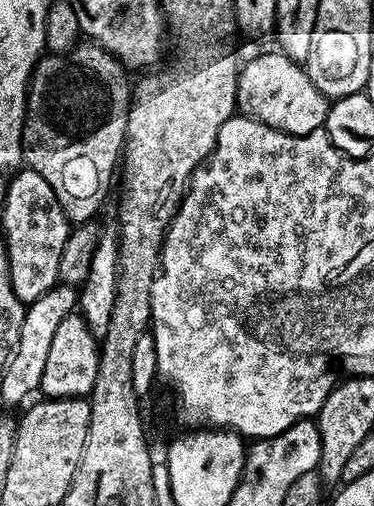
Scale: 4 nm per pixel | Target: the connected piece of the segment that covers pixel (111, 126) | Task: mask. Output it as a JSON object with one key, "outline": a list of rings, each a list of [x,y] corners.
{"outline":[[[80,43],[76,48],[60,56],[44,55],[37,61],[32,69],[32,77],[28,81],[28,103],[24,111],[24,135],[22,138],[22,161],[27,168],[38,171],[50,183],[58,203],[64,208],[64,213],[68,216],[69,222],[83,223],[93,220],[100,209],[100,204],[104,201],[104,196],[108,193],[108,188],[112,185],[112,172],[117,172],[122,161],[122,150],[124,142],[128,136],[128,106],[132,100],[132,89],[129,74],[126,72],[120,60],[112,53],[107,53],[101,45],[95,43]]]}

